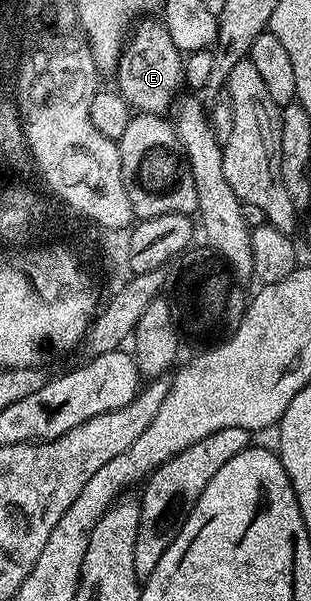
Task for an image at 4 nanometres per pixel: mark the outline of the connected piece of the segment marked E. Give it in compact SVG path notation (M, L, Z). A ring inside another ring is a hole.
M154 17L135 22L128 35L128 43L129 46L118 57L118 94L124 97L126 104L135 112L165 116L179 98L178 86L181 88L184 83L183 53L173 44L166 24L157 18L154 20Z

